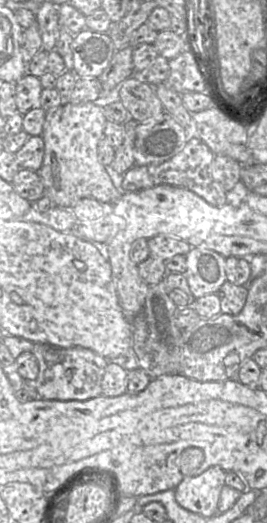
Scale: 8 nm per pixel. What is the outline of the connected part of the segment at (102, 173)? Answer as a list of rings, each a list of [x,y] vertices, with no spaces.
[[[96,102],[63,103],[46,110],[41,134],[45,147],[44,158],[38,173],[45,194],[57,207],[70,208],[83,198],[112,204],[123,193],[117,177],[98,159],[98,145],[104,138],[106,122],[103,106]]]

